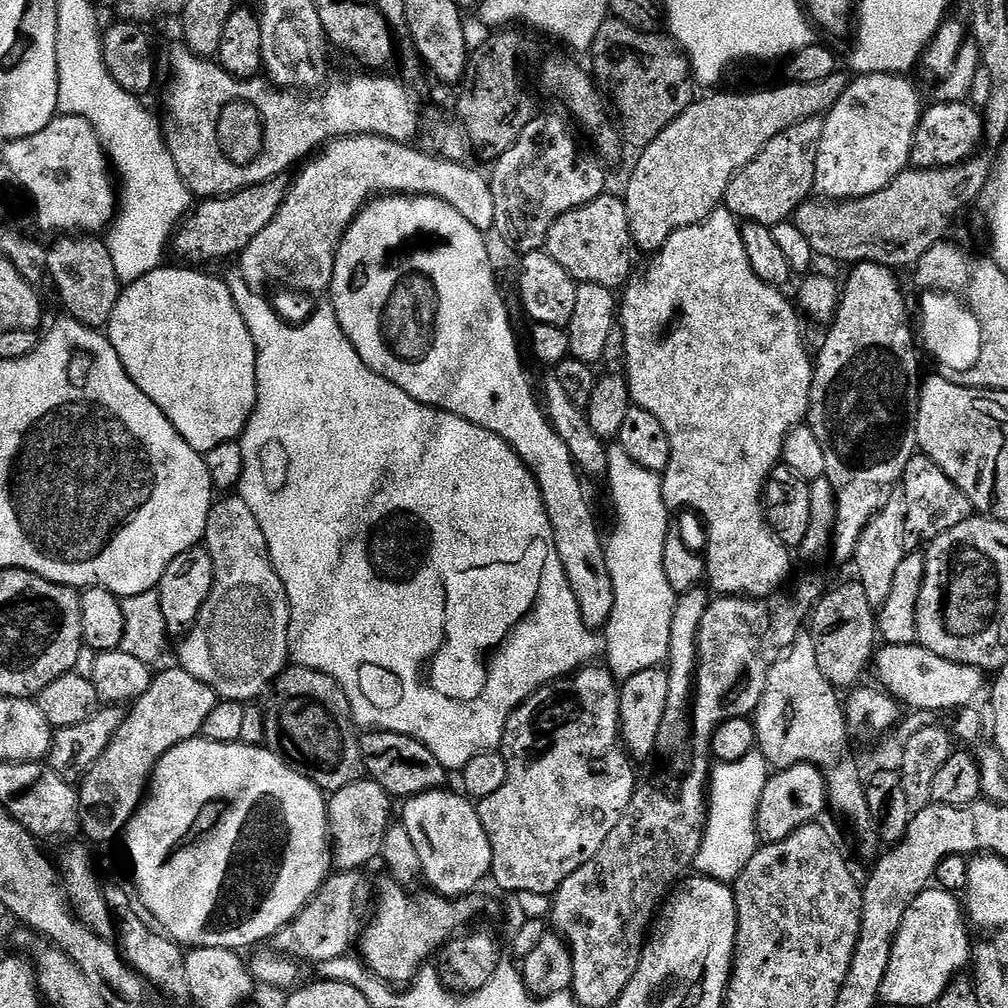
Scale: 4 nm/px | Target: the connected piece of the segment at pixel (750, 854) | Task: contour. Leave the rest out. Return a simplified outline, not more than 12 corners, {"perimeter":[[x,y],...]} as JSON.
{"perimeter":[[759,750],[711,769],[694,865],[735,882],[758,847],[769,775]]}

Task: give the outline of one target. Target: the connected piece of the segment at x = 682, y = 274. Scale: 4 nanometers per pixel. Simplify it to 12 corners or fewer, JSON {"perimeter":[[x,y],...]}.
{"perimeter":[[721,206],[627,281],[629,393],[720,594],[792,560],[764,516],[807,417],[800,320]]}

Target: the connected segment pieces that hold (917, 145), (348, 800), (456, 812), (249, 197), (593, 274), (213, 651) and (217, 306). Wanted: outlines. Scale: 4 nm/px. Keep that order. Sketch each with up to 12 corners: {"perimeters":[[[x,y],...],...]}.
{"perimeters":[[[957,98],[923,109],[911,163],[948,168],[981,151],[984,119]],[[357,778],[328,800],[335,867],[377,859],[393,797]],[[459,791],[403,801],[418,868],[449,898],[492,868],[477,805]],[[281,174],[201,199],[174,252],[192,266],[239,257],[278,214]],[[619,195],[562,214],[547,252],[577,282],[633,275],[632,224]],[[239,495],[203,543],[216,573],[178,664],[252,702],[289,663],[290,612]],[[155,268],[106,335],[193,450],[239,441],[254,338],[223,279]]]}

